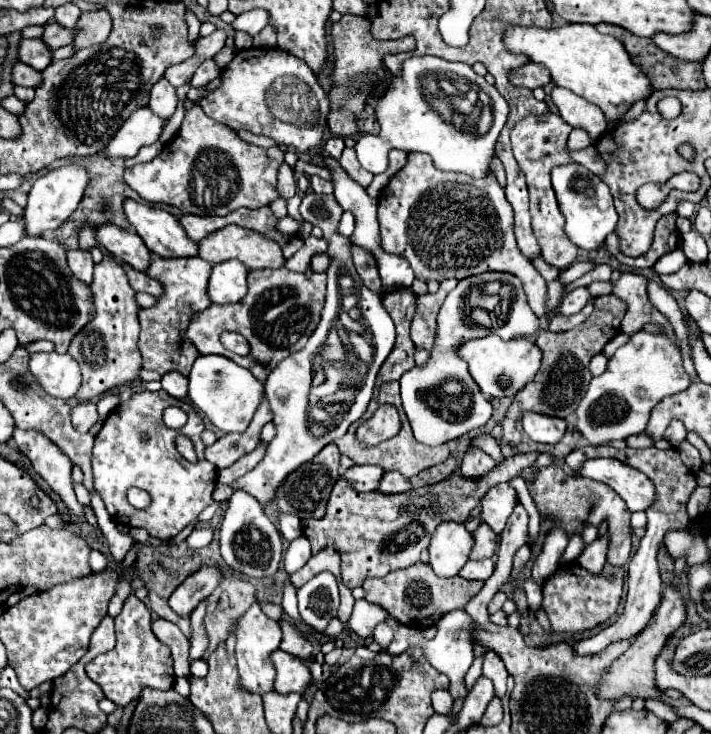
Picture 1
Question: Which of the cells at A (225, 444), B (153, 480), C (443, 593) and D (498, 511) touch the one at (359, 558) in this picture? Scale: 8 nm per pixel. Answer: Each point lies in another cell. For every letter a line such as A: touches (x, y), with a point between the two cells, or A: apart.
A: apart
B: apart
C: touches (389, 572)
D: touches (488, 489)

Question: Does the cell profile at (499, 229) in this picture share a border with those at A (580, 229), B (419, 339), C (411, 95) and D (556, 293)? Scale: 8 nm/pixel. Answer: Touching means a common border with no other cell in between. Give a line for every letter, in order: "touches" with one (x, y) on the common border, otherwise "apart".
A: apart
B: touches (450, 278)
C: touches (448, 170)
D: touches (547, 296)

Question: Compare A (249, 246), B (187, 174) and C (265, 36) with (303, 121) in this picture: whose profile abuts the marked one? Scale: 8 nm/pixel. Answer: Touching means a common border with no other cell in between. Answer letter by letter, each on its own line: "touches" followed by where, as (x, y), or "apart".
A: apart
B: touches (214, 119)
C: touches (264, 47)

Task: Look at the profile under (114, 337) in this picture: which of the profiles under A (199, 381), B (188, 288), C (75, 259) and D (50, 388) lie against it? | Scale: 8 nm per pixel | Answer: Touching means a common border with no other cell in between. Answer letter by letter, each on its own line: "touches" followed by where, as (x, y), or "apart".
A: apart
B: touches (138, 339)
C: touches (92, 274)
D: touches (80, 370)

